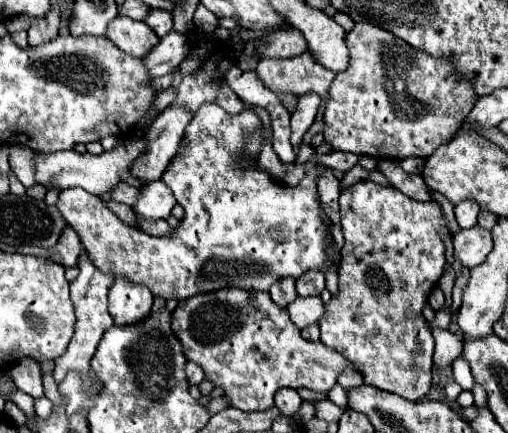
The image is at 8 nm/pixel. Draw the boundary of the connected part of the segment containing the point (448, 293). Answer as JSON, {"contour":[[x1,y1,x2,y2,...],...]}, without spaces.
{"contour":[[448,265,445,269,444,274,438,282,439,288,444,292,446,302,444,307,447,308,452,303,452,289,454,287,455,272,452,268,452,265]]}

